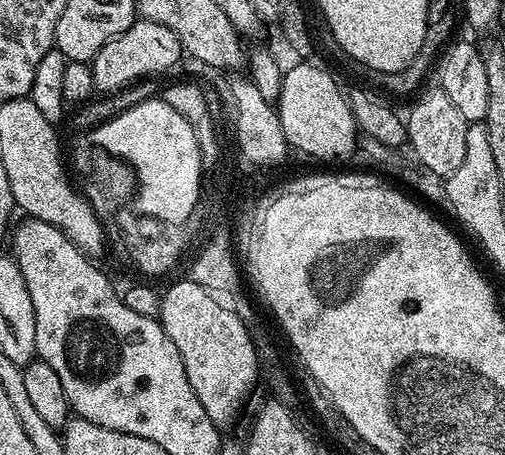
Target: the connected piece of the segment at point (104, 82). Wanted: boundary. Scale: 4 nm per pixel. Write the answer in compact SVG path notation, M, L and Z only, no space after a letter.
M139 18L124 33L120 33L90 63L92 77L94 78L94 89L98 93L109 93L121 91L134 85L137 79L145 75L158 75L169 67L178 63L178 58L183 58L184 52L176 33L168 29L168 25L156 25L156 21L148 21Z

